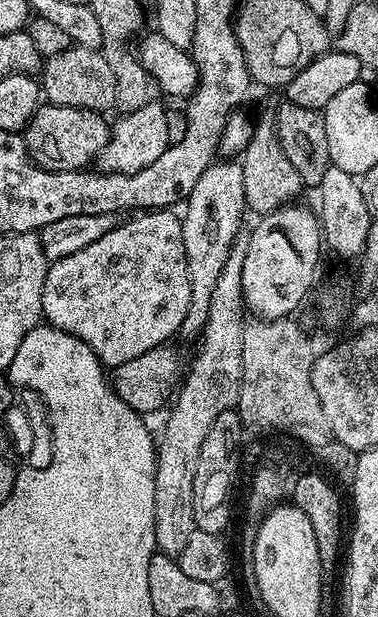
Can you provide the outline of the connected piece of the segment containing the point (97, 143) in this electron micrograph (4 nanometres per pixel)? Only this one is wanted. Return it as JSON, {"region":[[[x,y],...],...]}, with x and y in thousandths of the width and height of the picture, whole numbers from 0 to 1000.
{"region":[[[124,167],[108,170],[71,198],[69,212],[58,214],[61,229],[71,235],[71,253],[85,264],[114,271],[122,277],[204,277],[233,269],[238,261],[259,259],[267,241],[294,220],[286,194],[265,182],[164,173]]]}

